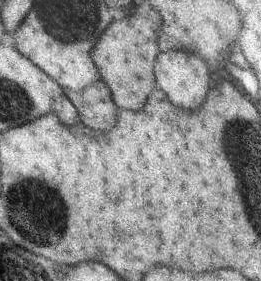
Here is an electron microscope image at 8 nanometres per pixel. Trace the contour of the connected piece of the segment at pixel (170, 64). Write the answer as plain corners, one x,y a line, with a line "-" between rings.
164,51
154,61
157,85
167,93
171,103
183,109
201,107
214,80
208,63
200,55
187,51

